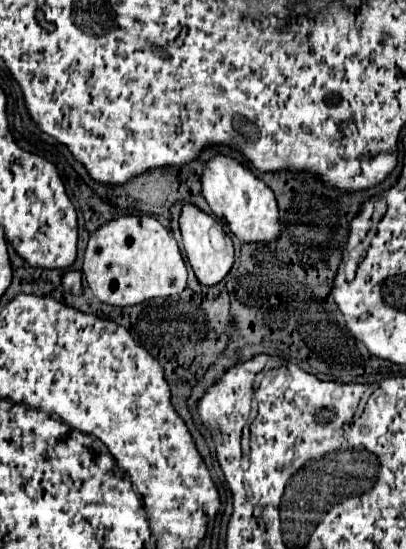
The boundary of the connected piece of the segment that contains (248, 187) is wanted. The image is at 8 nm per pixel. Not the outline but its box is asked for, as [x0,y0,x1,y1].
[201,154,277,242]

